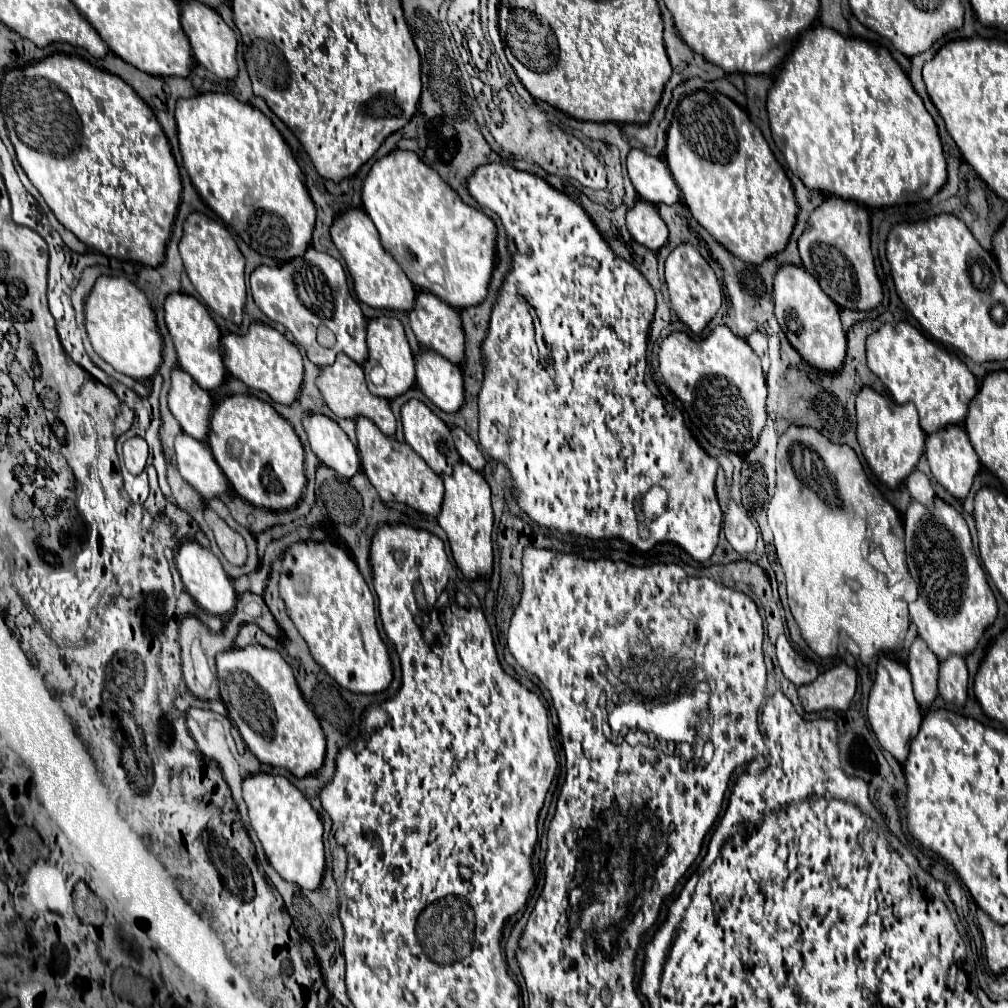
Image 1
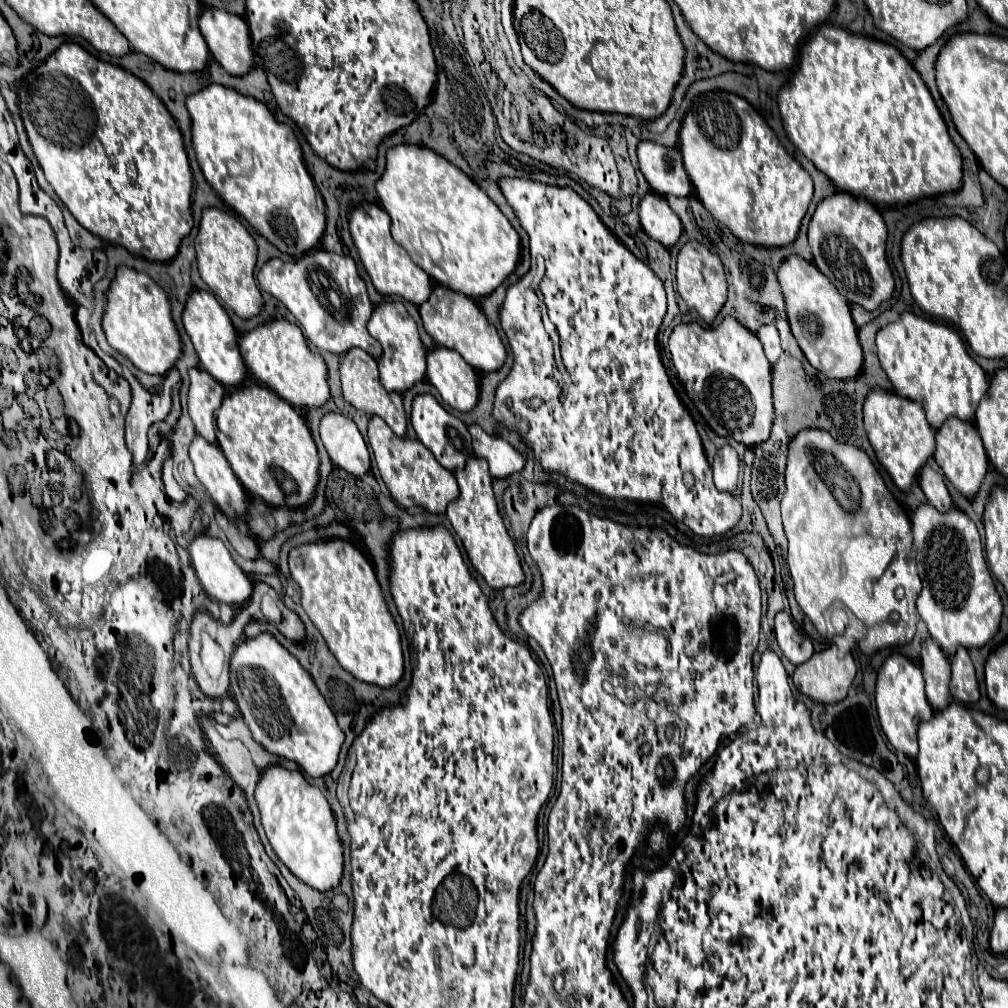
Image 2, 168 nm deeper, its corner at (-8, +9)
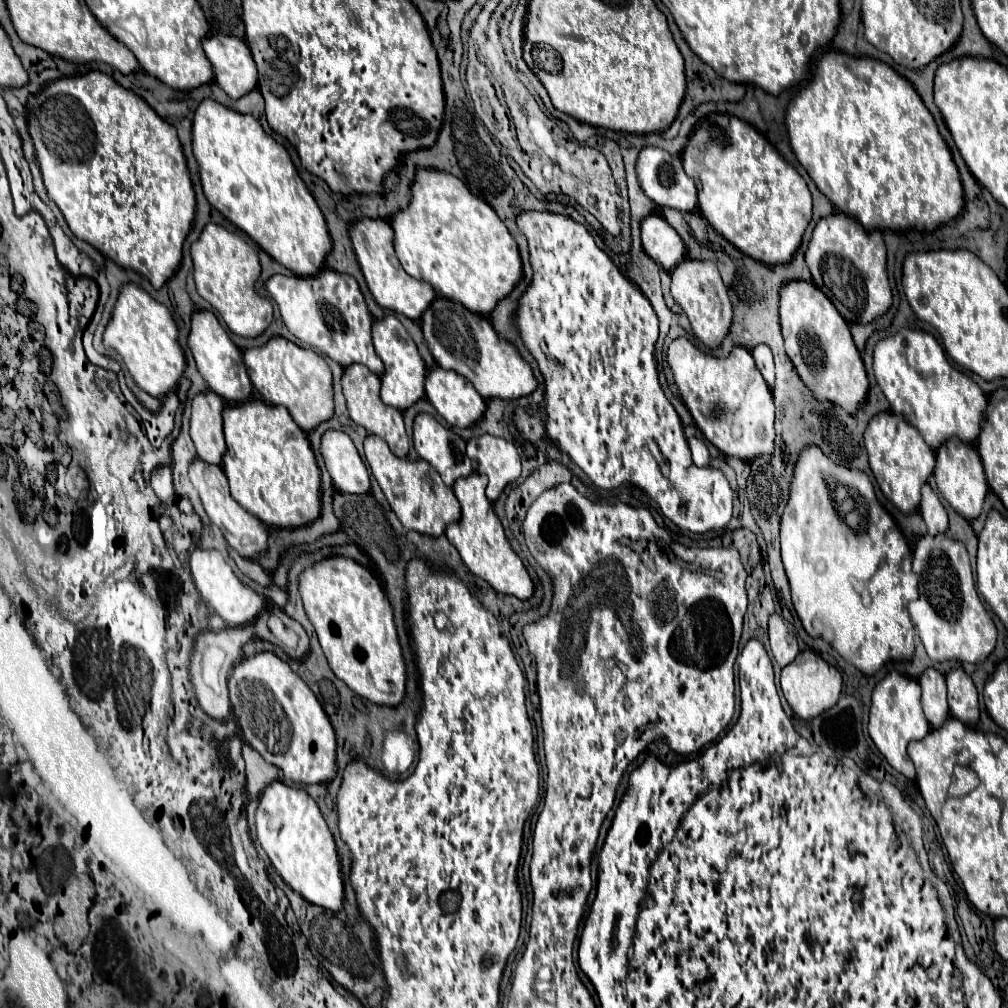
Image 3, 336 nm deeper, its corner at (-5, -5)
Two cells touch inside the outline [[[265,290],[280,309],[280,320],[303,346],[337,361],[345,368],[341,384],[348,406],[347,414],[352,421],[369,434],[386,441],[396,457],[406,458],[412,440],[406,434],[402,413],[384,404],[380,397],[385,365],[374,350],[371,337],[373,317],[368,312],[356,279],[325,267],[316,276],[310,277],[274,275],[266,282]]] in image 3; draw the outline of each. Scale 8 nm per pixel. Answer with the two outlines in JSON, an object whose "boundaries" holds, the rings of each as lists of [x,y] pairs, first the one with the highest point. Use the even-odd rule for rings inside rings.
{"boundaries":[[[[327,267],[310,277],[277,274],[268,279],[265,290],[280,309],[280,320],[303,346],[337,361],[343,368],[362,364],[376,375],[384,374],[384,362],[374,350],[371,337],[373,317],[354,277]]],[[[362,364],[345,367],[343,373],[341,384],[349,417],[352,418],[354,423],[361,425],[369,434],[377,435],[377,437],[386,441],[396,457],[406,458],[412,440],[406,434],[403,416],[399,409],[393,409],[393,407],[382,402],[380,397],[381,376],[376,375]]]]}

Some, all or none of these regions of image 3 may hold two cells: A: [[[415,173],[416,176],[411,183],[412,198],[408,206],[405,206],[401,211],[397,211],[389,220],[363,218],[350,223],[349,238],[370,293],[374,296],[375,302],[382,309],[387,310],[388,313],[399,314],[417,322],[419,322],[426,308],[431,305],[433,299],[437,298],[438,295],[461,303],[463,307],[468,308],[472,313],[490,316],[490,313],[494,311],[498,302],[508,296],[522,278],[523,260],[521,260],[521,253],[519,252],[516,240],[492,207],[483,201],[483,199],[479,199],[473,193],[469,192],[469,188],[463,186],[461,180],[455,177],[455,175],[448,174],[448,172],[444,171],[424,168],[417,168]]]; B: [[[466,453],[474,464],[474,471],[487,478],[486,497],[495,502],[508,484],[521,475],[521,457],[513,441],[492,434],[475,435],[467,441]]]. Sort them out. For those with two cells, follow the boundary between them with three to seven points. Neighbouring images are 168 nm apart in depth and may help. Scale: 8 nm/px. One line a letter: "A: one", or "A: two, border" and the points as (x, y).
A: two, border (389, 220), (393, 231), (395, 255), (401, 266), (412, 276), (429, 282), (438, 294)
B: one

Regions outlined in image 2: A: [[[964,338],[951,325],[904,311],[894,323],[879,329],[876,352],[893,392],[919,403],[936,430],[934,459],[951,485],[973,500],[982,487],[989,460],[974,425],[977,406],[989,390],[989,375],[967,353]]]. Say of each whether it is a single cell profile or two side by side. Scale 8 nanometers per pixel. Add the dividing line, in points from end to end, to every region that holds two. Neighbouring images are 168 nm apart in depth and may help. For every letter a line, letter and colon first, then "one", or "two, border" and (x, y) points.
A: two, border (973, 422), (959, 419), (956, 416), (950, 416), (936, 430)

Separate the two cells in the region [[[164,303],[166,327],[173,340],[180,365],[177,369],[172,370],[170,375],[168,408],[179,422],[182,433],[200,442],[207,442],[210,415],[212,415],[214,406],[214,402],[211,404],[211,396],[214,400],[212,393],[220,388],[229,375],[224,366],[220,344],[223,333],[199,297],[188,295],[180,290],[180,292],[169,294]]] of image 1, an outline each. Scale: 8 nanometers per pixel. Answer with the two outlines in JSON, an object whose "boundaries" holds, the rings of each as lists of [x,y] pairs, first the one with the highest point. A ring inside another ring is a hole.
{"boundaries":[[[[180,292],[169,294],[164,302],[164,317],[178,354],[180,367],[202,386],[203,390],[215,393],[229,373],[224,366],[220,339],[222,330],[210,316],[206,305],[193,295]]],[[[181,367],[172,370],[170,375],[171,388],[168,393],[168,408],[171,409],[173,417],[177,419],[182,428],[182,433],[188,434],[200,440],[200,442],[207,442],[208,432],[210,431],[210,415],[212,415],[214,402],[211,404],[211,396],[214,396],[210,391],[203,390],[190,374],[187,374]]]]}

